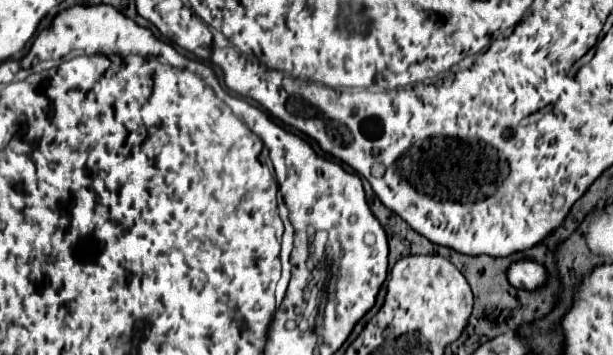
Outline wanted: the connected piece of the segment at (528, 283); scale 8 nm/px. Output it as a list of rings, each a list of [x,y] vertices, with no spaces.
[[[520,259],[514,261],[508,271],[506,271],[508,281],[514,287],[522,287],[522,289],[536,289],[546,281],[546,269],[540,263],[528,261],[528,259]]]

